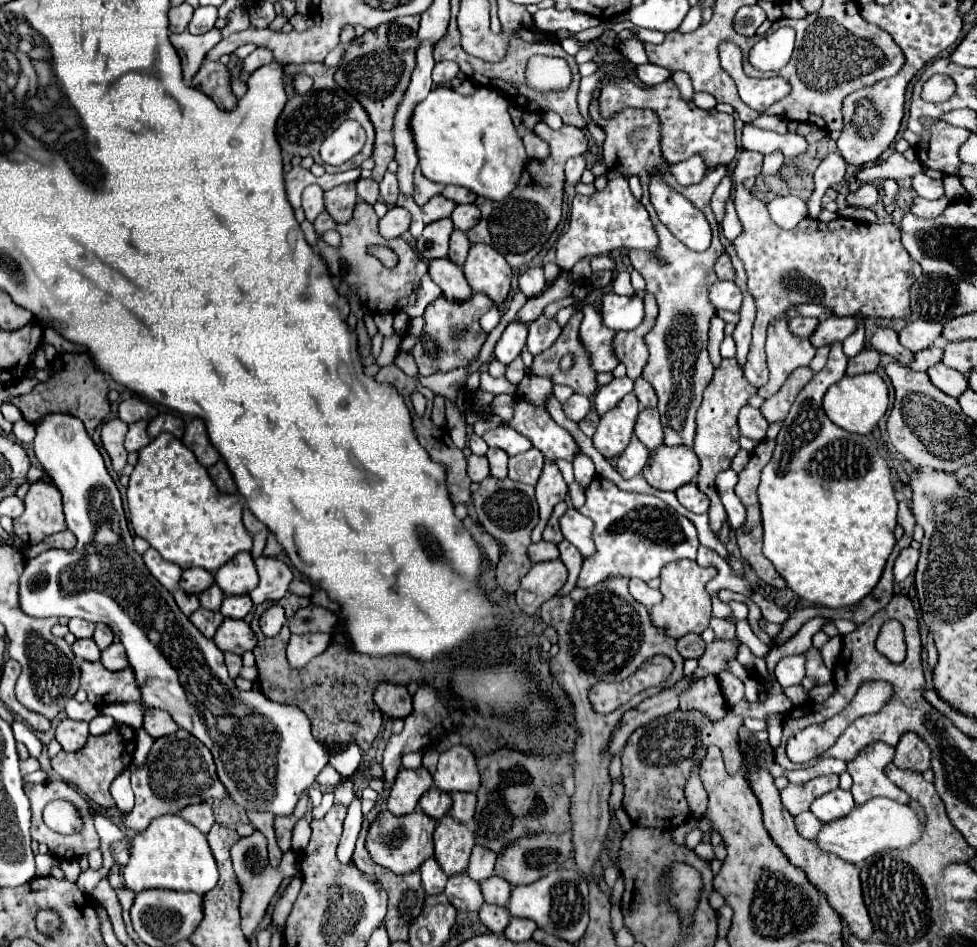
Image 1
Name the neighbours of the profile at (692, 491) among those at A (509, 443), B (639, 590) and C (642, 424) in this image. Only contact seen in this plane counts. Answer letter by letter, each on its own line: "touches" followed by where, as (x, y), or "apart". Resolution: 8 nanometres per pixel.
A: apart
B: apart
C: apart

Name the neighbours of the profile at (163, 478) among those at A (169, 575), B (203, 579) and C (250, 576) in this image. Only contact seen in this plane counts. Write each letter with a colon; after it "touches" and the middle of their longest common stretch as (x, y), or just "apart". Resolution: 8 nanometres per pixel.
A: touches (166, 559)
B: touches (200, 567)
C: touches (232, 557)

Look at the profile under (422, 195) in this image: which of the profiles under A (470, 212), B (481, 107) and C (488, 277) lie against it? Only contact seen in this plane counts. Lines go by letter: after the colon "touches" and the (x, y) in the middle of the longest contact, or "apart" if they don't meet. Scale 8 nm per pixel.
A: apart
B: touches (429, 179)
C: apart

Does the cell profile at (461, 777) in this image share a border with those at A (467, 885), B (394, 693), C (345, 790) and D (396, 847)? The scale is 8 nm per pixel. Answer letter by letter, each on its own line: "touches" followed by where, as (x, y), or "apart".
A: apart
B: apart
C: apart
D: apart

